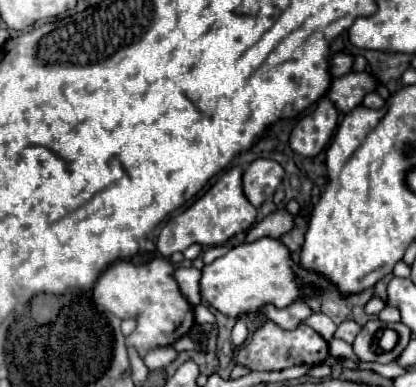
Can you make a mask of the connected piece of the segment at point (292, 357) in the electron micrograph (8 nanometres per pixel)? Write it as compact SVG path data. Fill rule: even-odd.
M267 320L253 334L251 342L243 344L243 348L237 354L237 364L245 364L251 370L283 370L283 368L289 368L295 364L319 364L327 356L329 356L327 342L311 326L301 324L295 330L283 330L283 328L275 326L275 322Z

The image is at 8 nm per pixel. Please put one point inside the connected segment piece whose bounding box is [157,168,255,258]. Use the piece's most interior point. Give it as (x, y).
(224, 211)

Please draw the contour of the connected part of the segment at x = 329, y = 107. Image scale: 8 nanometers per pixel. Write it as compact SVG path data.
M325 96L319 100L317 108L303 116L289 138L291 150L301 156L317 156L331 140L337 126L337 108Z

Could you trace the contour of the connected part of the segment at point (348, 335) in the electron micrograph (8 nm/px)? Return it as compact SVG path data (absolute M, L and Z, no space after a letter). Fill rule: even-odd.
M343 322L343 324L337 326L335 336L347 340L347 344L353 344L353 340L355 340L355 336L357 336L359 330L361 330L361 326L357 322Z

